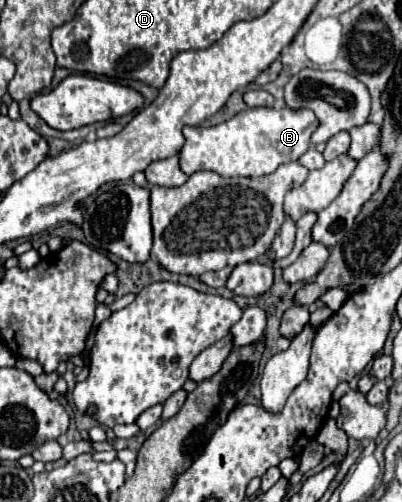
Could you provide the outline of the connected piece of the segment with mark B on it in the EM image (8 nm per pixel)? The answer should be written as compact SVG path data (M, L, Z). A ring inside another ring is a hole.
M256 107L234 115L216 127L184 127L186 143L180 149L180 167L186 175L214 171L222 177L262 177L280 165L300 159L312 145L310 137L318 129L312 109Z

